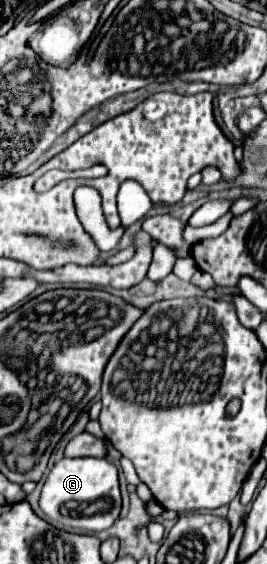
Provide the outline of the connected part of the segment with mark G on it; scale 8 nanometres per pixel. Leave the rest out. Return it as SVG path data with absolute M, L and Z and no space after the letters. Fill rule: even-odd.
M61 458L45 480L39 506L47 516L75 530L101 532L111 528L121 514L121 490L115 464L107 458ZM99 498L103 498L101 504L105 504L105 508L89 512L89 506Z

